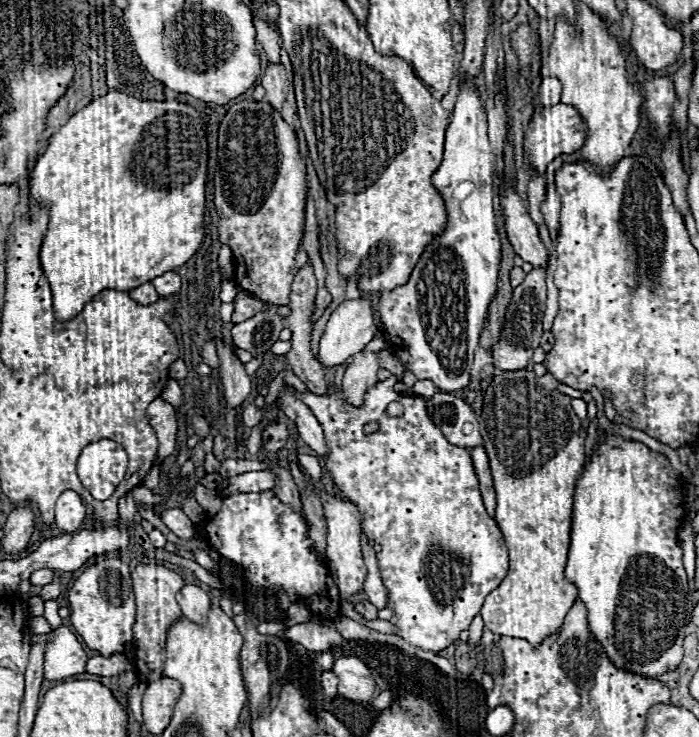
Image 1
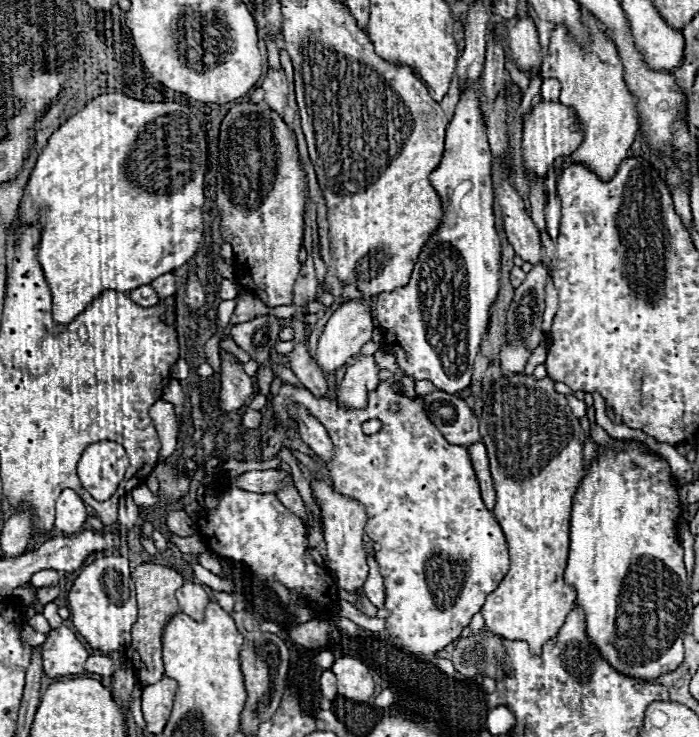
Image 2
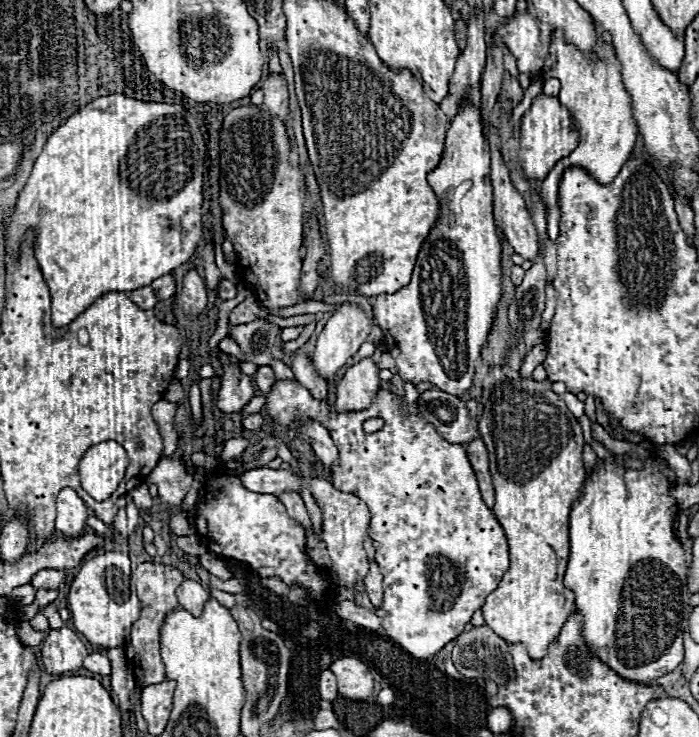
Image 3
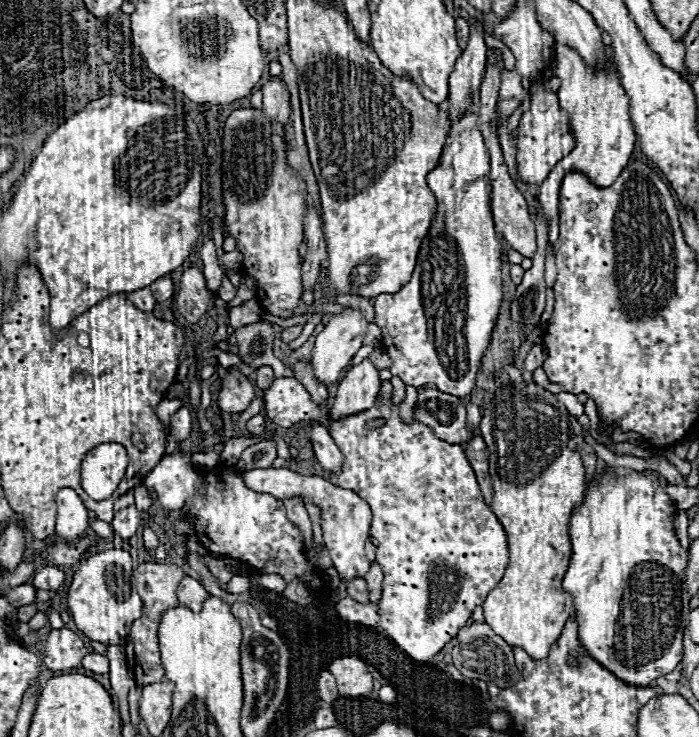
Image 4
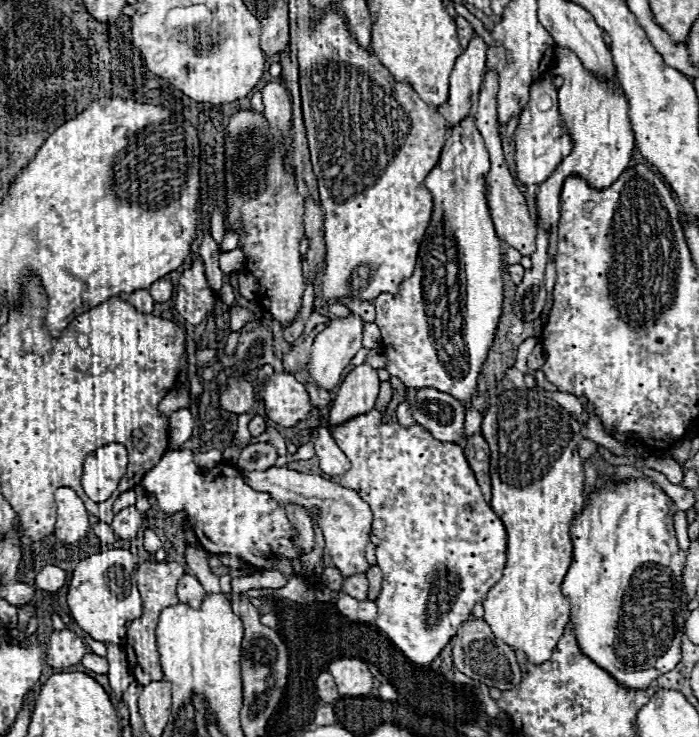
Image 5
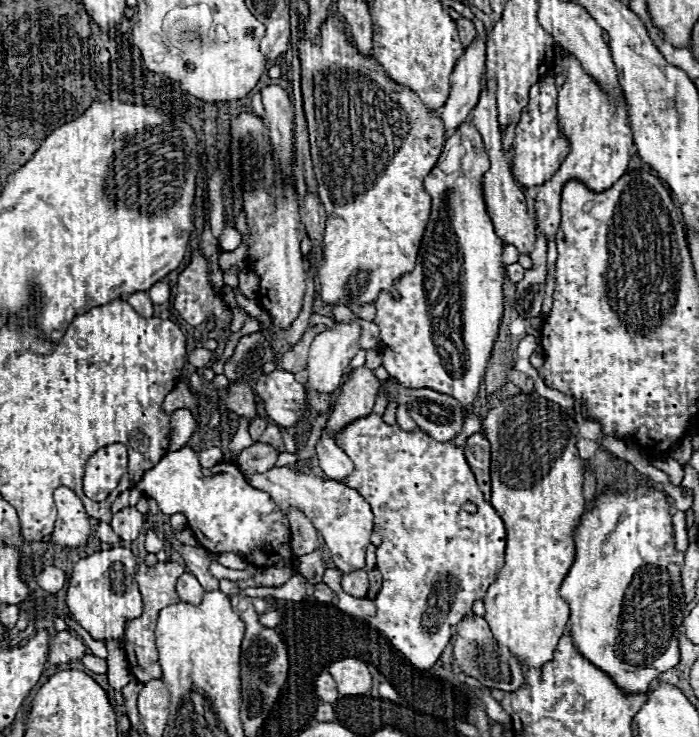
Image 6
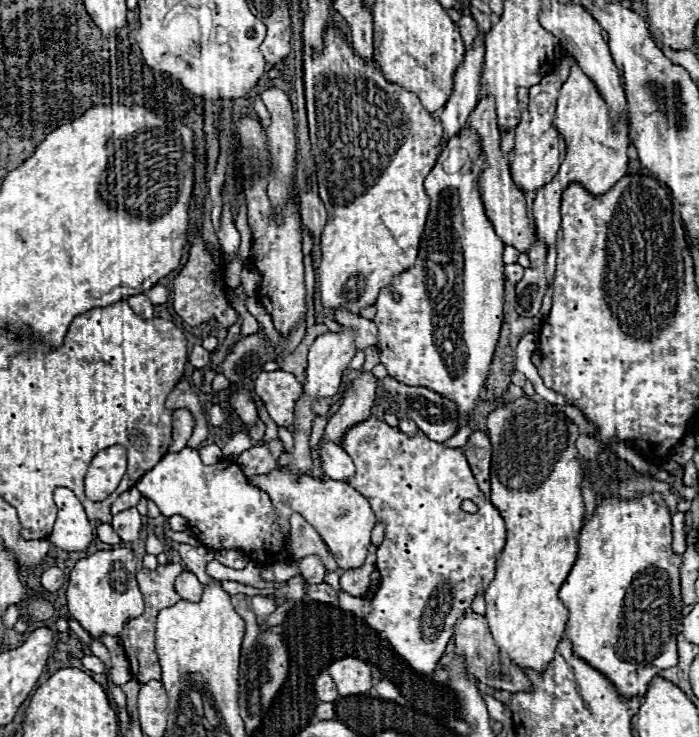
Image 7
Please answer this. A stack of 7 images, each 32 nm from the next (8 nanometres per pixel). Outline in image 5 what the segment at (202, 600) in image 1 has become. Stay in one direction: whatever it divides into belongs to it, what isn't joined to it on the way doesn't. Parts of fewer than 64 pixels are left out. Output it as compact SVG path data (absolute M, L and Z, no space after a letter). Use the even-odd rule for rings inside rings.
M184 574L178 580L178 598L180 598L180 602L190 604L192 608L200 608L204 596L206 596L206 592L204 592L204 588L200 586L200 582L194 576Z

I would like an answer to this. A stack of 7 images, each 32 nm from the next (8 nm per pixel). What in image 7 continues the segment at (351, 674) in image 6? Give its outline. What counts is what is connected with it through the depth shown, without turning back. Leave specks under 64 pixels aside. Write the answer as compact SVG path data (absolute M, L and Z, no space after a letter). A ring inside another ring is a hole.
M344 658L340 662L330 664L328 674L332 676L340 696L368 692L372 686L372 676L370 676L368 664L362 660L356 660L356 658Z

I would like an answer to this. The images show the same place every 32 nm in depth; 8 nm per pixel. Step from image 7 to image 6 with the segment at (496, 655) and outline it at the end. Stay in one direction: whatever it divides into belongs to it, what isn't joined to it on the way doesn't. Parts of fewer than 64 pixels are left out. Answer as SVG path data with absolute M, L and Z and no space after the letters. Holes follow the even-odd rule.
M468 614L464 620L460 620L460 624L456 624L454 658L456 658L456 666L460 666L464 674L480 680L488 688L514 692L516 688L522 688L526 684L522 668L516 662L516 658L492 638L492 632L490 632L486 620L480 616Z

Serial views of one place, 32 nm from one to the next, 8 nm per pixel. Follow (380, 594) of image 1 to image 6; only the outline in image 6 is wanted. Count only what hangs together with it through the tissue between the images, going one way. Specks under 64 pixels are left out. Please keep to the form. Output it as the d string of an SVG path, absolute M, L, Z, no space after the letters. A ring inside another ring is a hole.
M374 568L370 574L368 574L368 578L370 578L370 588L368 588L368 598L370 600L374 600L376 598L376 594L378 594L378 590L380 590L380 584L382 584L382 574Z

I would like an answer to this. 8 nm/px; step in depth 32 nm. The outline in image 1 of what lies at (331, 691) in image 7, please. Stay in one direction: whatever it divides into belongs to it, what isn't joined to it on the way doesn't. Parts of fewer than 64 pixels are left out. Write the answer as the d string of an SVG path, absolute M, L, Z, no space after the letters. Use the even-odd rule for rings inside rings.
M330 670L322 672L322 690L324 690L324 694L326 694L328 698L336 696L336 686L338 686L338 678L336 678L336 674L330 672Z

